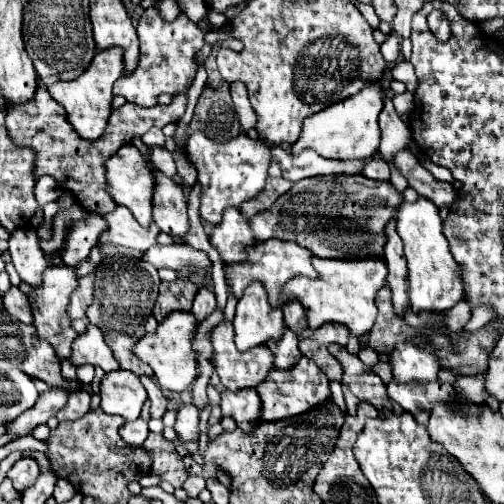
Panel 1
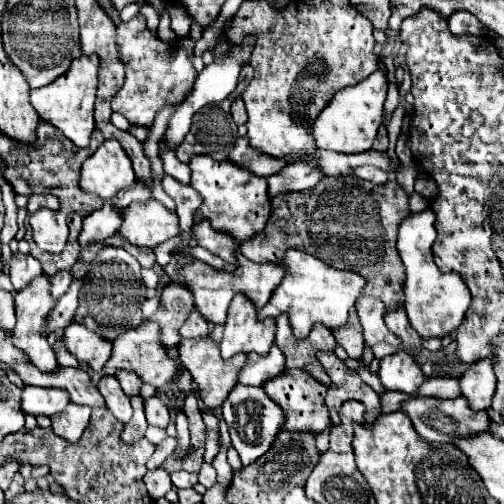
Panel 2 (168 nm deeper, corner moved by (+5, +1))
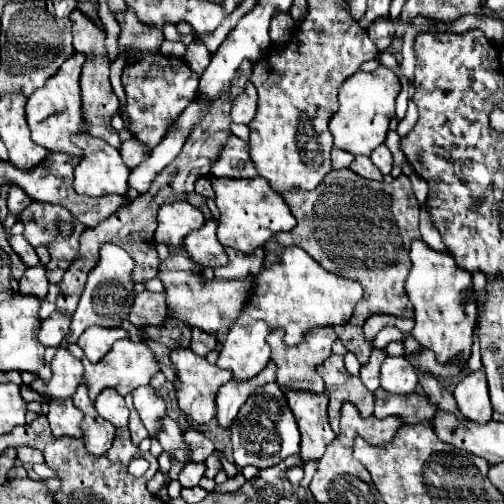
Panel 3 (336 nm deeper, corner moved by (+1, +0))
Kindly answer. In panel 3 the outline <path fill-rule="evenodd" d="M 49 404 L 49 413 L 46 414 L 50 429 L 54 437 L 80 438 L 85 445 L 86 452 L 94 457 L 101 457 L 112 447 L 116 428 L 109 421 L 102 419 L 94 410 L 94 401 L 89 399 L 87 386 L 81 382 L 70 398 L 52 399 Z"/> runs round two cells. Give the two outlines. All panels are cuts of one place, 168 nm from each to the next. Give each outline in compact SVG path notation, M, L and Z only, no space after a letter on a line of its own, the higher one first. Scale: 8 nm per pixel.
M81 382L70 397L73 405L82 412L80 440L86 452L94 457L101 457L112 447L116 428L109 421L102 419L94 410L94 401L89 399L87 386Z
M70 398L52 399L46 414L54 437L80 438L82 412L73 405Z

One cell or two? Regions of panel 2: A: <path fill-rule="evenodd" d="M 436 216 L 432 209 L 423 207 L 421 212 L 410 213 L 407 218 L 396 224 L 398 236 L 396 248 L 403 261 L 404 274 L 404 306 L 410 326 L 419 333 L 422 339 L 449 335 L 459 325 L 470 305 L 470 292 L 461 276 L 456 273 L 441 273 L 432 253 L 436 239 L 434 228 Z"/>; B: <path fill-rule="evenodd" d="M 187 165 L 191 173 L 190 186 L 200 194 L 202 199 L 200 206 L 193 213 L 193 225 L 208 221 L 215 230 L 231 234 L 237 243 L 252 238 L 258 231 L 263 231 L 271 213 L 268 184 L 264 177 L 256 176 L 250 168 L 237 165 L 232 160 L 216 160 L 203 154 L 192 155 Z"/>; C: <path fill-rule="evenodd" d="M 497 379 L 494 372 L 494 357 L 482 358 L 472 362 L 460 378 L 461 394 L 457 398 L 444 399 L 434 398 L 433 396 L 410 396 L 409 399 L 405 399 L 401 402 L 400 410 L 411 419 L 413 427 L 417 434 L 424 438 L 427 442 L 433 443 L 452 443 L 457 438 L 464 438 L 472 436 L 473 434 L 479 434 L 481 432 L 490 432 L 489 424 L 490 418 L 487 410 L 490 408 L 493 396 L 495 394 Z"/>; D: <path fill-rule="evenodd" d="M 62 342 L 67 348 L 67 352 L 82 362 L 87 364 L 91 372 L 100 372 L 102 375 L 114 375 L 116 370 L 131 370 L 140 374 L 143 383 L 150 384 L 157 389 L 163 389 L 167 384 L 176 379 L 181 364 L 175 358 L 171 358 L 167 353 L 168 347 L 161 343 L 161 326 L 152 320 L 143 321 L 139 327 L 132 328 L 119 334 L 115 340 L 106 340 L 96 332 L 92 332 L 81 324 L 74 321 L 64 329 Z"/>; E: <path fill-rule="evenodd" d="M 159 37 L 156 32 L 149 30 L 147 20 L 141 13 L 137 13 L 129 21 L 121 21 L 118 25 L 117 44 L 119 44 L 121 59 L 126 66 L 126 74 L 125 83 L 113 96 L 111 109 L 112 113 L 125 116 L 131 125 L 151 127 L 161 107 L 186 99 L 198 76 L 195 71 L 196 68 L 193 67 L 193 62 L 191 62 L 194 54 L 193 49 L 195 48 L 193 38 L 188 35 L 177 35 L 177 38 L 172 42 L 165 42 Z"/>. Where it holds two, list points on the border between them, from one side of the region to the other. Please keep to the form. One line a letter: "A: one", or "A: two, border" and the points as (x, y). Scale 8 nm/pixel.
A: one
B: one
C: two, border (462, 396), (468, 400), (468, 403), (474, 409), (486, 411)
D: two, border (112, 341), (111, 355), (100, 369), (100, 373)
E: one

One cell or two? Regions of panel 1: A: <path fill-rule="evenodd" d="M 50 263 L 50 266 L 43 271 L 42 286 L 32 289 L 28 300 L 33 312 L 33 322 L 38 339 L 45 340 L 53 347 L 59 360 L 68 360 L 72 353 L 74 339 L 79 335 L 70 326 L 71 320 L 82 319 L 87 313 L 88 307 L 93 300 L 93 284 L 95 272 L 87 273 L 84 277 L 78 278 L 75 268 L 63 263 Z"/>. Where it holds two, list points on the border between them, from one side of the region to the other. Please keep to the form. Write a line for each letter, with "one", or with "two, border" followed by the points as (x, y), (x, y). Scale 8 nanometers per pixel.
A: two, border (78, 278), (66, 308), (66, 313), (71, 319)

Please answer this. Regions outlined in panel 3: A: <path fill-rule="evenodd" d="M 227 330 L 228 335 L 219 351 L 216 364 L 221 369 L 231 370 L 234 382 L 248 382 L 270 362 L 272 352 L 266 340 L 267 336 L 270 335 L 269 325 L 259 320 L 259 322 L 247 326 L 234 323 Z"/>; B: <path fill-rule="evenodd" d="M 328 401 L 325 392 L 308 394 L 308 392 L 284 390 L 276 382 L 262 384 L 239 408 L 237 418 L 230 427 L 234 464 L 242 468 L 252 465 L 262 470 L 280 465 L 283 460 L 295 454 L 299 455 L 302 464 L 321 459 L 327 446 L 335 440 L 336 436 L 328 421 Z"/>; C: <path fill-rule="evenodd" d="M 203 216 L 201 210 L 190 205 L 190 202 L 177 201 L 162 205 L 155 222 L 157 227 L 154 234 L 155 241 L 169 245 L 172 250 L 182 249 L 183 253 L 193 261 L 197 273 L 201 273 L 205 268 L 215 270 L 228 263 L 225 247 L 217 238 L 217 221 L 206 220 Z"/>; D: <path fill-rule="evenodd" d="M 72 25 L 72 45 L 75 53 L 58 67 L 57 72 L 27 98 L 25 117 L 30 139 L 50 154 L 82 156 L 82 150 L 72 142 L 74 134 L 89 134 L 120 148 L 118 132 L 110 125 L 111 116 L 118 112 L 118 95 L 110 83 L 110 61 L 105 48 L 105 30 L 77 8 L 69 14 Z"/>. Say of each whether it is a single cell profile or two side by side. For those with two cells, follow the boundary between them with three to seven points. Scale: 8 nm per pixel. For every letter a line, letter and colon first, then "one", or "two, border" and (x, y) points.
A: one
B: two, border (285, 390), (287, 404), (294, 416), (299, 432), (298, 453)
C: two, border (205, 219), (199, 228), (193, 230), (183, 240), (181, 248)
D: two, border (76, 52), (84, 56), (79, 87), (80, 115), (86, 133)

